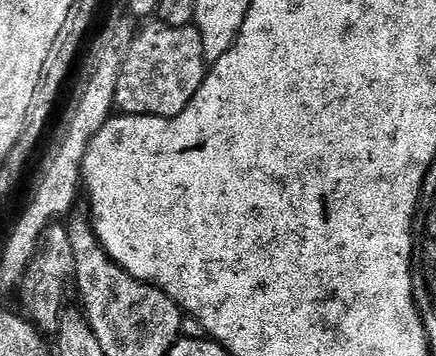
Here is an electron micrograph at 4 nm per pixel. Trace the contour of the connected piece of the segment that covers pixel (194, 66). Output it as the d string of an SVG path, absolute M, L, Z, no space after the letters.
M150 24L154 25L139 28L134 34L134 41L120 67L114 103L123 114L132 117L175 117L192 103L192 95L200 91L208 72L204 43L194 25Z

